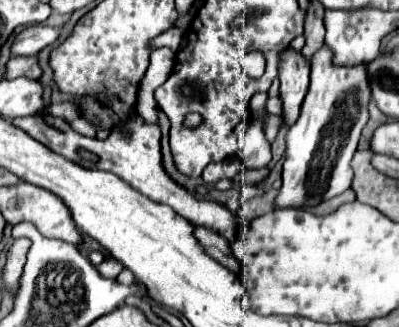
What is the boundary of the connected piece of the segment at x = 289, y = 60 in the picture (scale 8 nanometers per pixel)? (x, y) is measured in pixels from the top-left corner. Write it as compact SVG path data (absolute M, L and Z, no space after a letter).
M287 49L279 65L281 79L281 101L283 101L283 123L291 127L299 119L303 99L309 89L309 63L301 53Z

